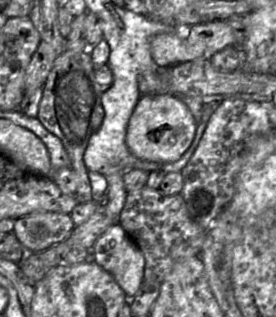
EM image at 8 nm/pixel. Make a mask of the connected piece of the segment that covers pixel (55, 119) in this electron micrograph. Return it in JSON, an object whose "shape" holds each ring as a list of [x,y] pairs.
{"shape":[[[65,50],[54,61],[52,70],[43,86],[37,118],[52,134],[57,136],[70,159],[70,168],[76,173],[78,186],[75,193],[79,203],[93,201],[91,183],[83,156],[92,134],[104,119],[101,102],[103,91],[95,80],[94,64],[89,50],[74,52]]]}

